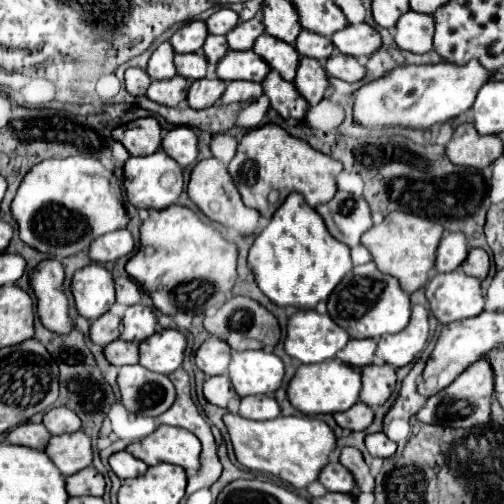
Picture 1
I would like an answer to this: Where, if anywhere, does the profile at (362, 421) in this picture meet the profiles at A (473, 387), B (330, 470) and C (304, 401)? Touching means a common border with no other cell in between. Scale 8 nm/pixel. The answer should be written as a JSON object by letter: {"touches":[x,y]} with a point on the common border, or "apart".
{"A":"apart","B":"apart","C":{"touches":[347,408]}}

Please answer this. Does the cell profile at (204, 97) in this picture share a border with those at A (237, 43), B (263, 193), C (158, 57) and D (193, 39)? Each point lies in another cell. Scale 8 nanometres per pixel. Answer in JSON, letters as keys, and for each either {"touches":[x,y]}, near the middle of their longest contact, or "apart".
{"A":"apart","B":"apart","C":"apart","D":"apart"}

